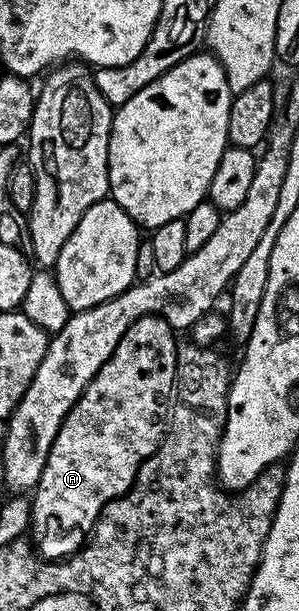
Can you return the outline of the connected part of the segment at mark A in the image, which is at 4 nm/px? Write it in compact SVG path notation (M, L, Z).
M140 316L126 330L114 354L98 370L87 389L63 420L50 450L46 469L36 485L30 503L30 538L43 559L65 559L80 550L95 529L101 510L132 488L139 466L156 452L167 433L170 401L176 386L175 375L144 376L144 364L175 365L177 333L160 316Z

